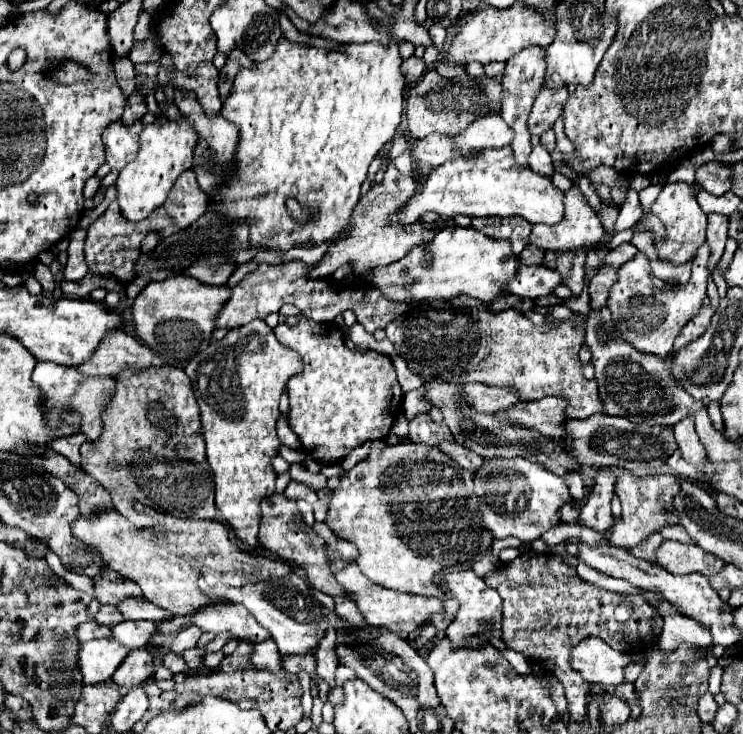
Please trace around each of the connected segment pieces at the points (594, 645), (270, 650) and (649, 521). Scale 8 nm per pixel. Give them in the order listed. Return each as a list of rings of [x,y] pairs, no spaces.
[[[586,637],[572,649],[570,665],[588,683],[620,685],[624,683],[624,667],[628,665],[628,655],[614,651],[600,637]]]
[[[264,641],[264,643],[252,645],[250,665],[254,665],[254,669],[268,669],[268,671],[276,673],[278,677],[288,677],[280,665],[280,653],[278,653],[278,647],[274,641]]]
[[[624,473],[616,479],[614,493],[622,501],[622,519],[616,521],[616,529],[612,533],[604,533],[608,541],[616,547],[632,549],[648,535],[658,533],[666,525],[676,525],[678,515],[672,509],[674,497],[680,491],[680,479],[674,475],[648,475],[648,477],[634,477],[632,473]]]

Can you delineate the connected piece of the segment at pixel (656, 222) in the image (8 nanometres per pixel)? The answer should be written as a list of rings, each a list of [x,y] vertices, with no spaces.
[[[644,215],[644,217],[634,225],[634,229],[636,229],[638,233],[650,235],[650,239],[664,239],[664,237],[666,237],[666,229],[664,229],[662,221],[660,221],[658,217],[654,217],[654,215]]]

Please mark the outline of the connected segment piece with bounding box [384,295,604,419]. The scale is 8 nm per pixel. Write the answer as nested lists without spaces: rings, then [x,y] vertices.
[[[458,295],[448,301],[426,299],[414,303],[404,315],[394,319],[386,329],[388,341],[394,345],[396,353],[406,359],[408,367],[418,373],[424,381],[452,381],[452,383],[484,383],[484,385],[512,385],[520,397],[534,401],[548,395],[558,395],[568,399],[568,417],[586,419],[594,413],[604,413],[602,401],[598,397],[596,381],[588,381],[582,375],[582,363],[578,351],[584,341],[582,321],[576,315],[576,325],[562,321],[560,327],[550,325],[532,325],[516,309],[504,309],[492,313],[478,299]]]

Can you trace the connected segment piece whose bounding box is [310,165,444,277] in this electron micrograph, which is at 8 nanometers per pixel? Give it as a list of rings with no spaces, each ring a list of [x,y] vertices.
[[[390,165],[384,181],[380,185],[374,185],[364,195],[364,199],[356,205],[354,219],[348,225],[348,237],[338,239],[336,243],[332,243],[328,247],[324,259],[318,263],[318,267],[312,271],[310,277],[330,277],[344,263],[352,263],[356,275],[368,275],[368,271],[378,265],[390,265],[390,263],[406,257],[414,247],[424,249],[430,243],[430,239],[434,237],[436,229],[444,227],[444,221],[438,221],[432,225],[422,225],[418,221],[410,223],[410,225],[398,225],[388,219],[392,213],[396,213],[398,209],[402,209],[408,203],[412,193],[414,193],[414,177],[400,173],[394,165]]]

